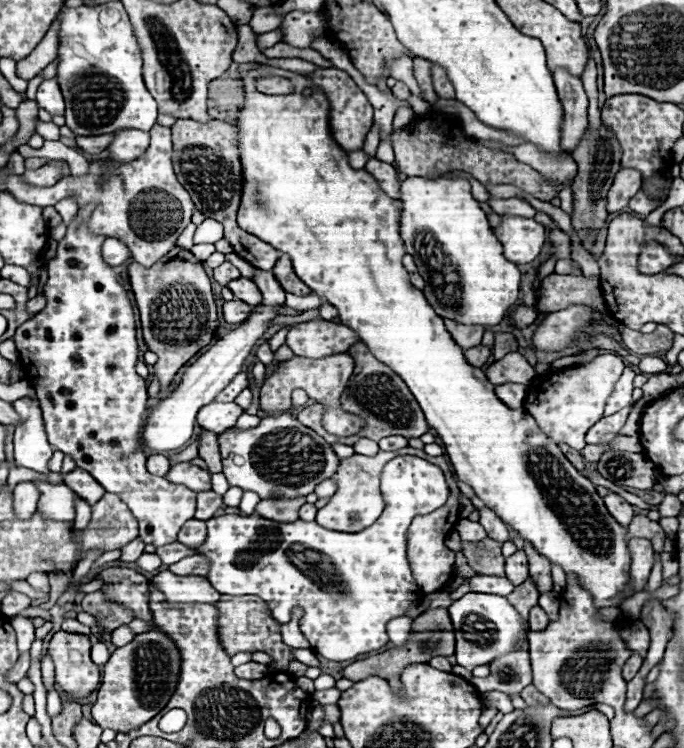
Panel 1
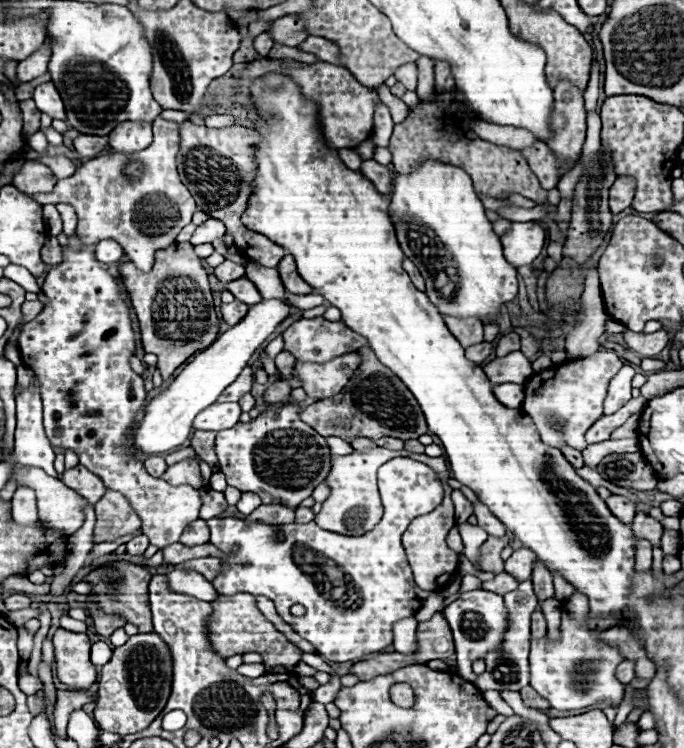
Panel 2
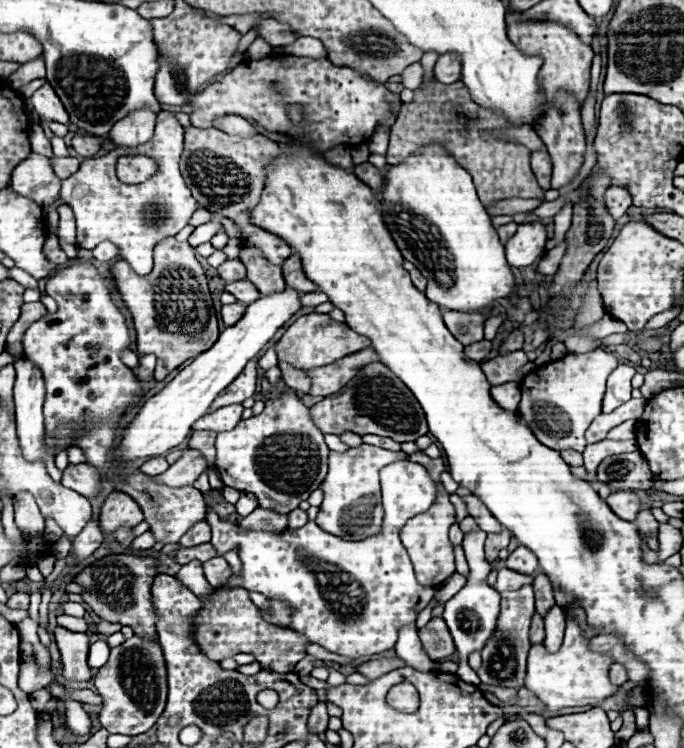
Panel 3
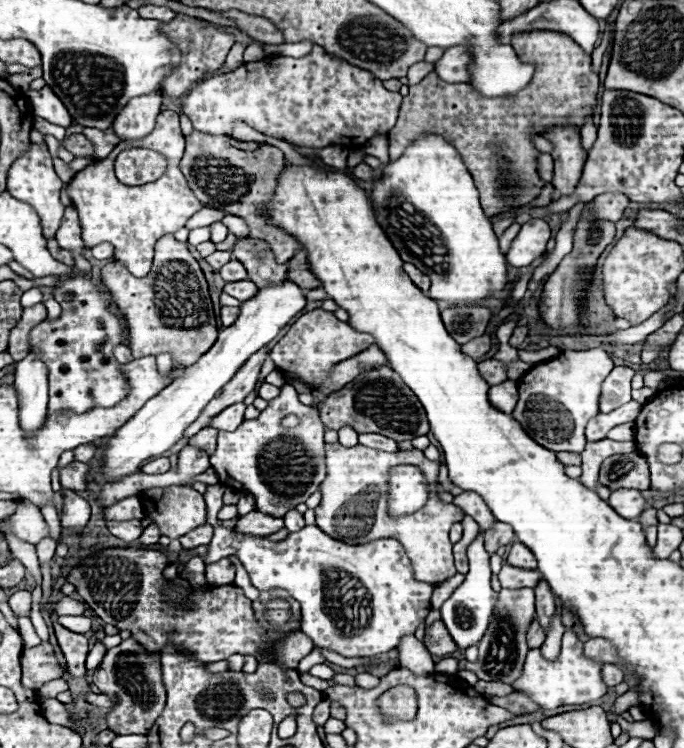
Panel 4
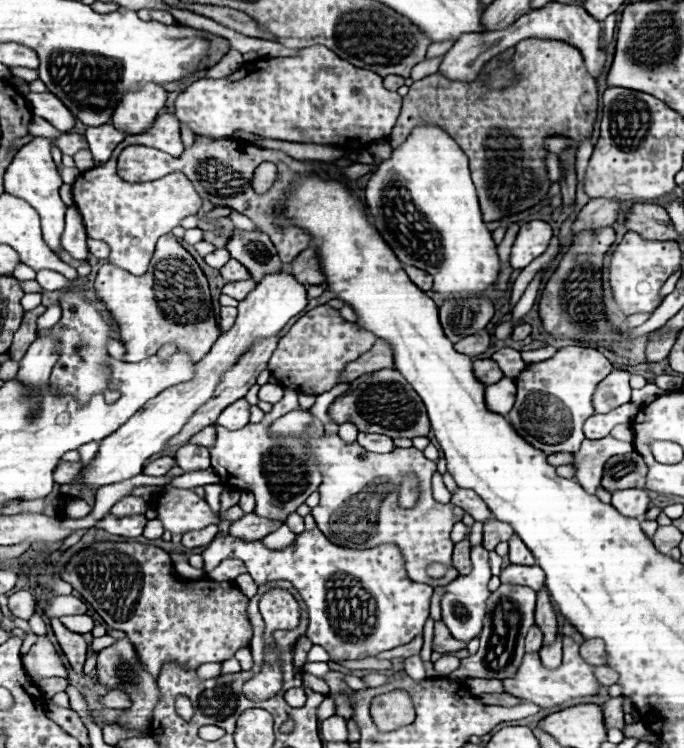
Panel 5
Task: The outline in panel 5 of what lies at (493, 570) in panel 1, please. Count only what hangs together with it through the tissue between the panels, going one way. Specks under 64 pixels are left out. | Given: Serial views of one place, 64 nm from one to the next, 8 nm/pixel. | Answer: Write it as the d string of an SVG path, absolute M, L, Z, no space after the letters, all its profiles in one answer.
M490 518L486 524L484 524L484 542L482 546L486 550L494 550L498 546L498 542L508 542L512 538L514 530L510 524L506 522L498 522L496 518Z

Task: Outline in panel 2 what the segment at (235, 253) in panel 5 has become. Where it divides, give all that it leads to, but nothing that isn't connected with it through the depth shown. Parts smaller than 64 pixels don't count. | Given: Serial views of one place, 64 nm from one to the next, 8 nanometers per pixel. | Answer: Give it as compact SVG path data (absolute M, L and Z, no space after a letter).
M246 260L246 278L254 282L264 300L284 300L286 290L276 268L270 270L252 260Z

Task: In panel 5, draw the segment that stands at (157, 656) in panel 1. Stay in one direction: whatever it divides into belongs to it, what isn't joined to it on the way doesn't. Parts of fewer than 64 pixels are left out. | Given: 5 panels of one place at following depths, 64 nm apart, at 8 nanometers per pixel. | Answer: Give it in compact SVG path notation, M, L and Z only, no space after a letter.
M122 638L116 644L112 644L110 648L104 648L104 650L98 652L96 680L98 680L98 684L106 686L108 690L126 692L130 702L132 702L132 706L124 708L122 714L114 720L116 724L124 726L126 730L138 730L138 732L146 732L150 728L150 722L152 722L152 716L154 716L154 708L160 702L160 690L158 690L156 678L142 666L142 660L138 658L136 648L128 638Z

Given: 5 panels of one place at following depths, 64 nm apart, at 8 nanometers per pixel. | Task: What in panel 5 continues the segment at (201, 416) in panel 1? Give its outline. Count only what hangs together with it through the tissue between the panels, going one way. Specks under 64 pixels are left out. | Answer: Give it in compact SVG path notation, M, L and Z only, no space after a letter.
M242 398L242 400L230 404L226 410L222 410L216 424L226 426L228 430L238 430L248 424L248 416L250 416L250 404Z

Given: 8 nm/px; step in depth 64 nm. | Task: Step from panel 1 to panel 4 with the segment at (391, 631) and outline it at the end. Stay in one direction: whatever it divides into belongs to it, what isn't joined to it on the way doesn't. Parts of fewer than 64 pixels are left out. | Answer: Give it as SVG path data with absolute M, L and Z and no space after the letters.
M414 634L402 636L402 642L398 644L398 654L400 654L400 666L412 670L414 674L432 674L434 672L432 656L428 654L426 646Z

